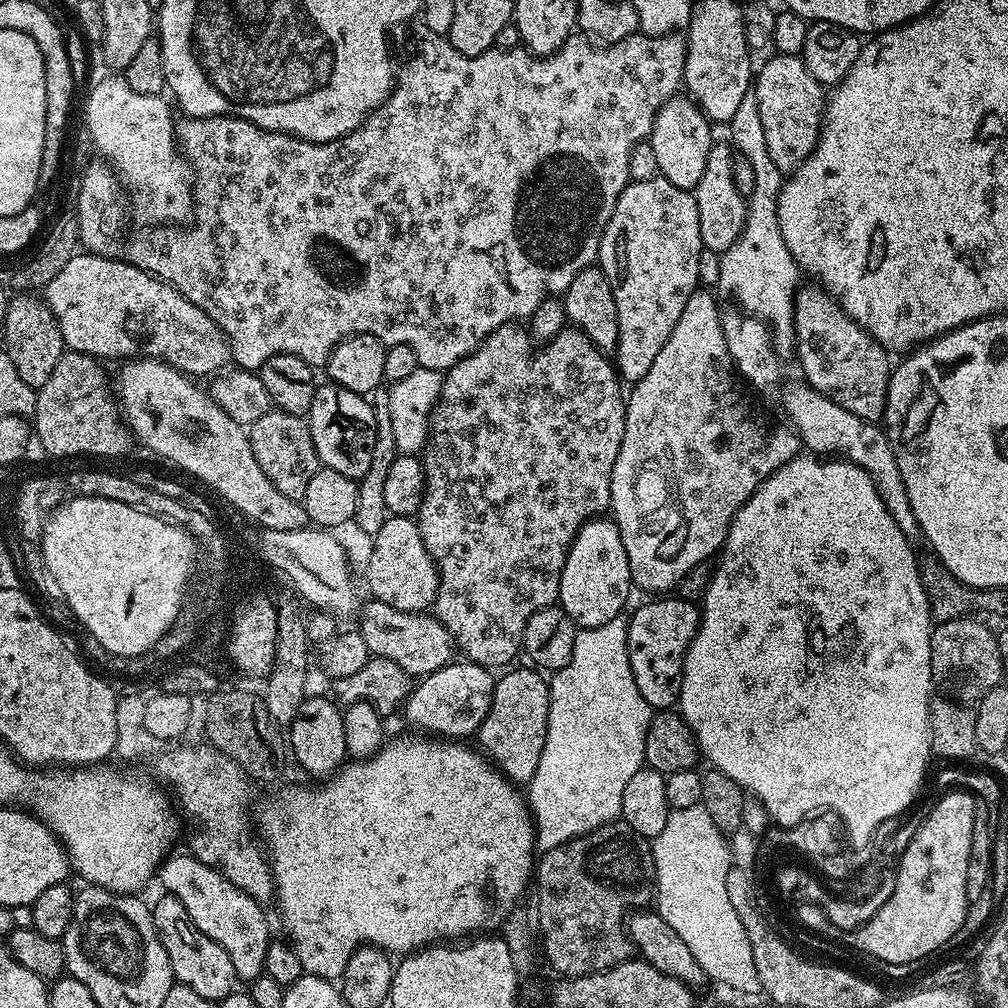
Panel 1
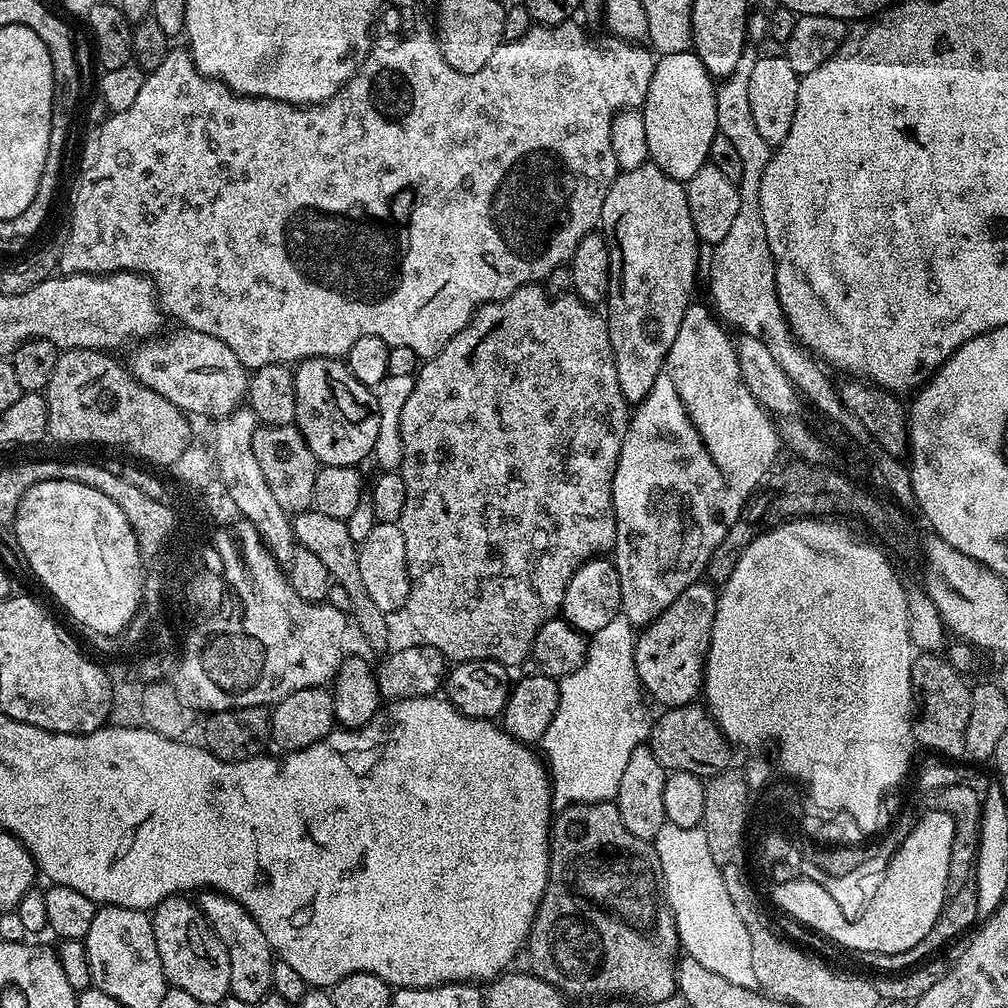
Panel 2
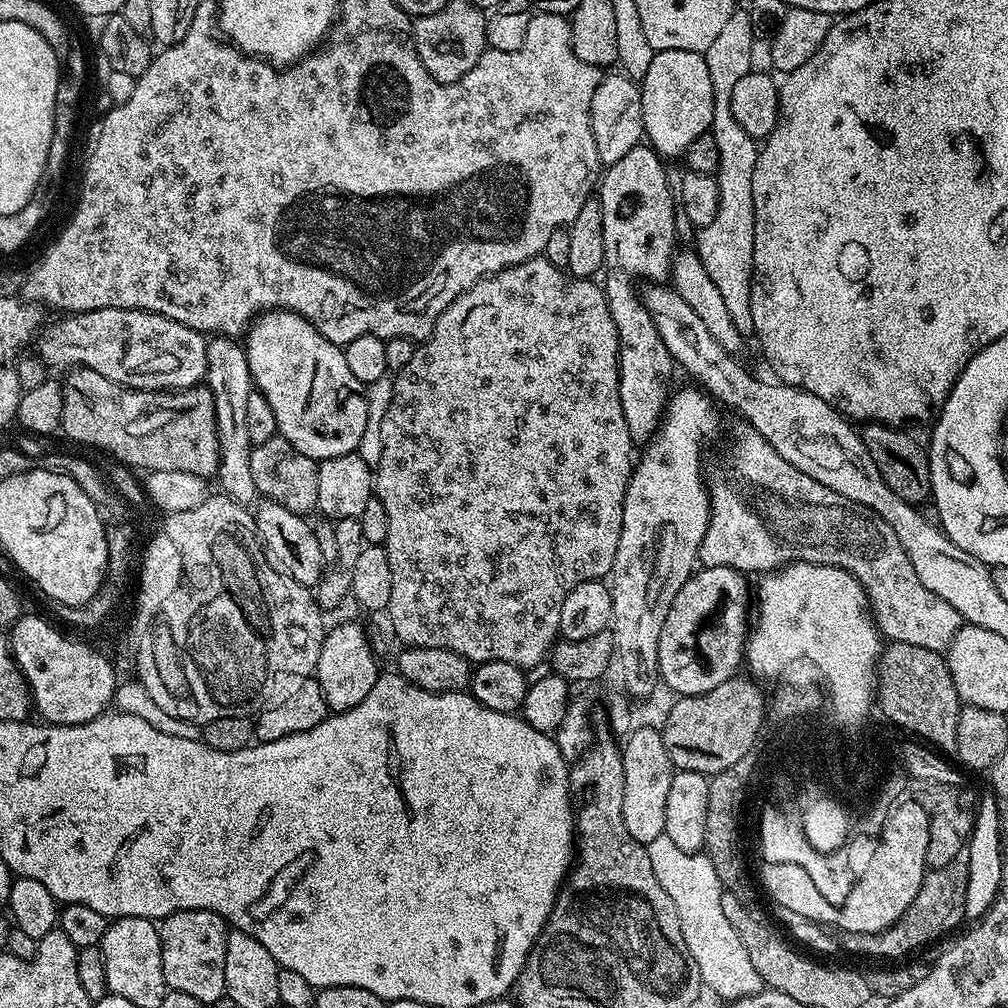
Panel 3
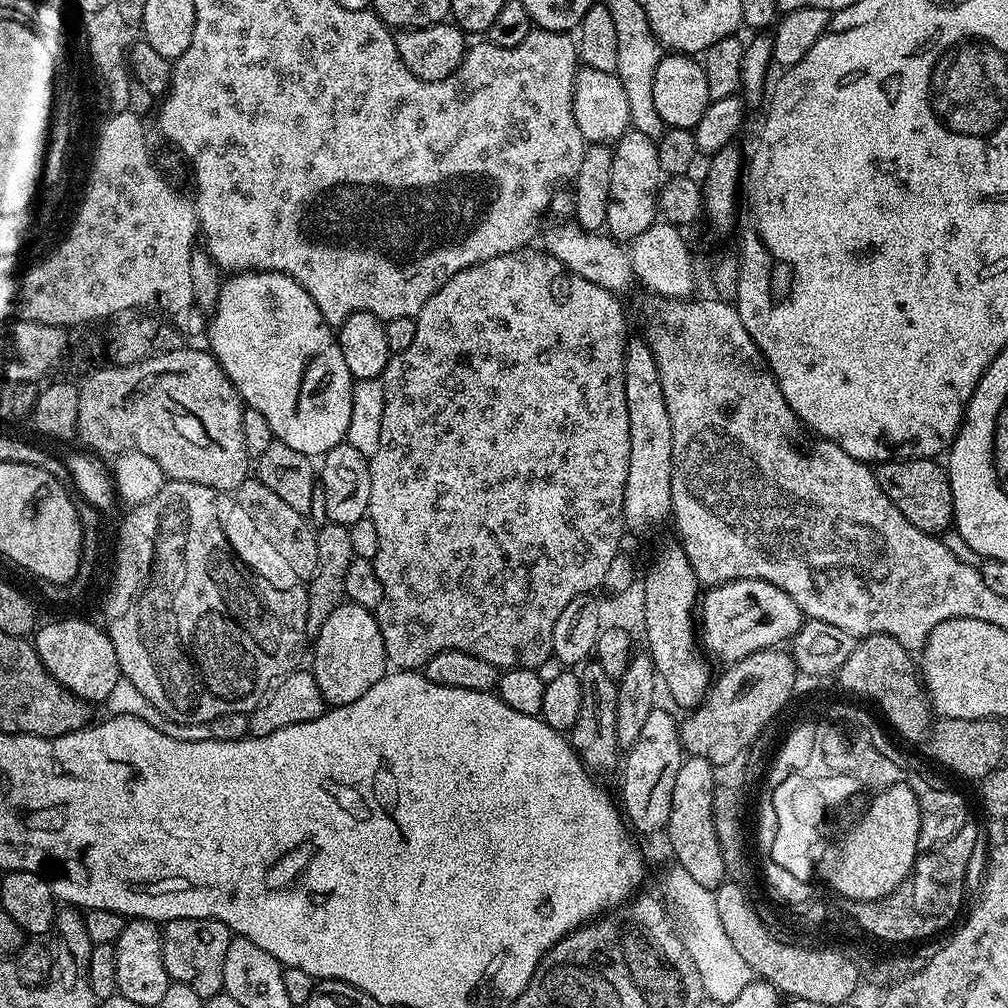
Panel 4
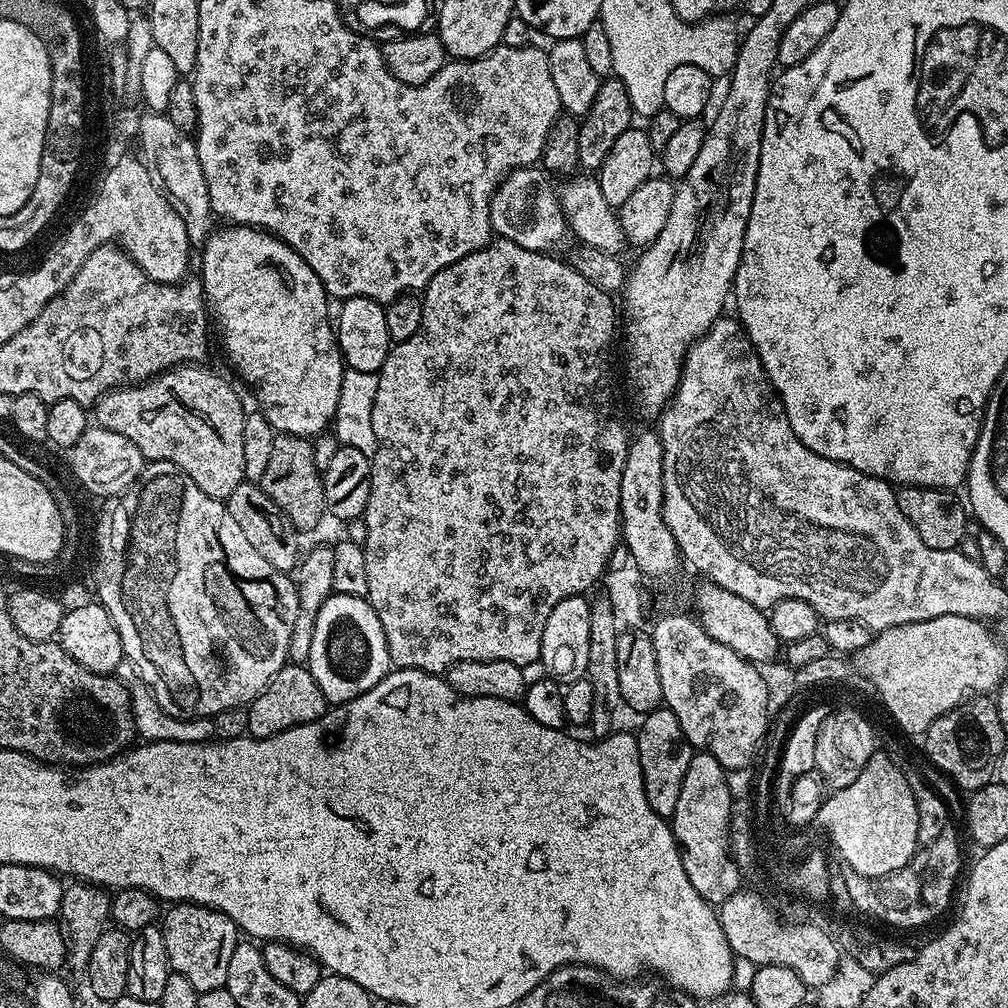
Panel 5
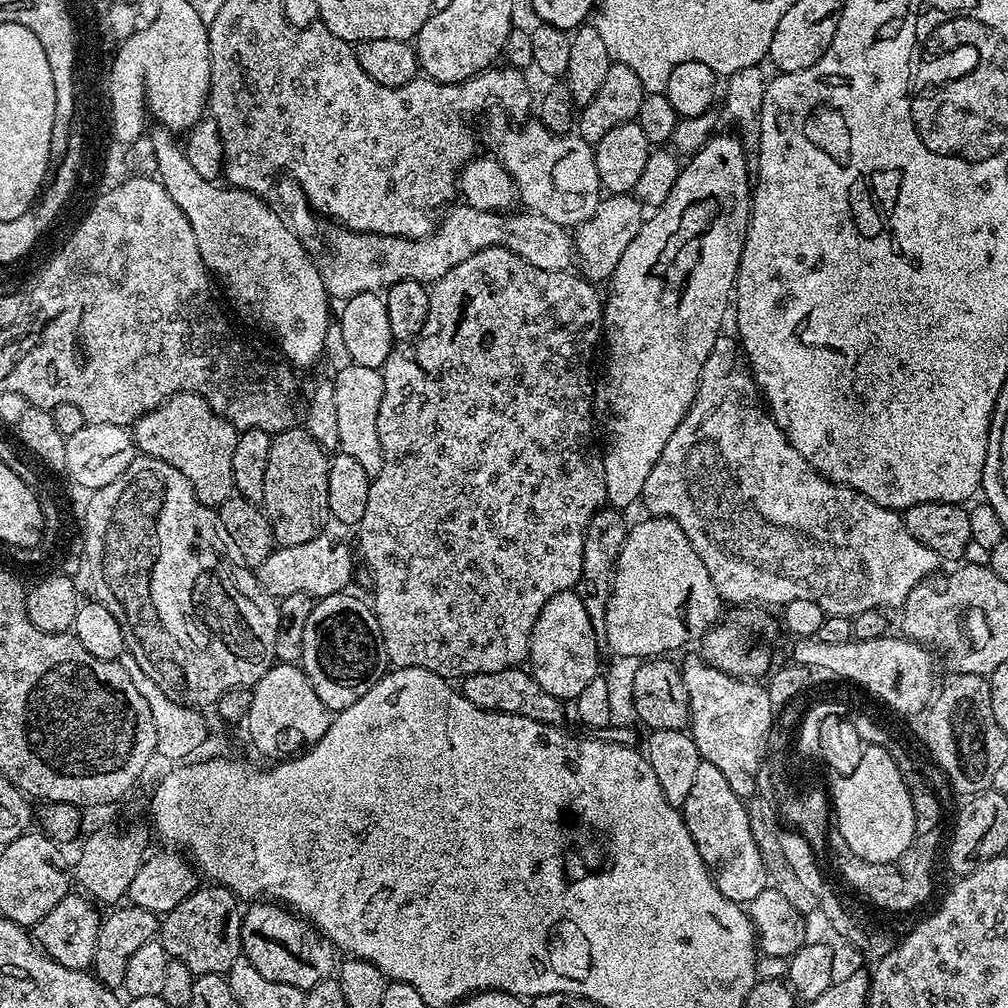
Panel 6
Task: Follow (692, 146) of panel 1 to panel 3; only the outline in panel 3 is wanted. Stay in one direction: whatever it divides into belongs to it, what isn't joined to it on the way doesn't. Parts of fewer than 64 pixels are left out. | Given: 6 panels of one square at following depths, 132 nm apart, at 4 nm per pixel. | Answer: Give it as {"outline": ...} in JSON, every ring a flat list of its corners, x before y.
{"outline":[[666,50,653,55,650,70,646,70,643,80,639,81,642,98,642,122,647,143,662,158,683,157,685,150,696,138,702,138,712,127,714,118,714,86,710,84,710,70,699,52,690,50]]}

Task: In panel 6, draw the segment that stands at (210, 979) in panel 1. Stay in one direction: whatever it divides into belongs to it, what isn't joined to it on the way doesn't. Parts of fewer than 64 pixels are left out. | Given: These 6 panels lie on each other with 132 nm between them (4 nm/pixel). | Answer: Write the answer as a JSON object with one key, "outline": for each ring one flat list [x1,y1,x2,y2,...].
{"outline":[[219,886,197,887,195,892,160,920,158,938,169,957,182,962,196,976,226,974,242,954,240,921,242,904,229,888]]}

